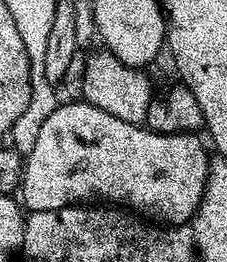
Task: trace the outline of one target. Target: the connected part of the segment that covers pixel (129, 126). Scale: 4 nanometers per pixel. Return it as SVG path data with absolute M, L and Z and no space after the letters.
M84 102L58 103L51 118L43 122L31 154L24 157L19 185L19 193L21 192L22 196L20 199L29 212L59 210L80 205L82 202L104 202L106 205L120 206L130 213L140 214L169 226L188 225L201 205L209 177L211 156L205 153L206 141L201 141L201 138L192 132L153 132L147 126L123 122L123 118L115 118L115 114L107 114L107 110L99 110L99 106Z

